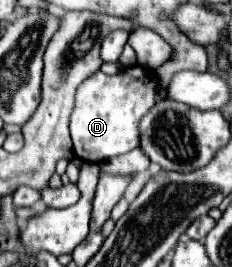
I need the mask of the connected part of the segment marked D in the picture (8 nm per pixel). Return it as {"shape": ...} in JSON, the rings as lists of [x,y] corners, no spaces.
{"shape":[[[130,66],[130,68],[122,68],[118,74],[114,76],[106,76],[100,70],[96,74],[92,74],[88,80],[84,80],[78,86],[76,92],[76,108],[72,112],[70,118],[69,131],[73,142],[73,151],[76,157],[84,162],[104,162],[108,158],[126,154],[134,148],[138,148],[138,124],[142,120],[142,116],[146,116],[146,112],[150,112],[150,108],[156,104],[156,92],[158,92],[158,78],[154,70],[146,70],[142,66]]]}

